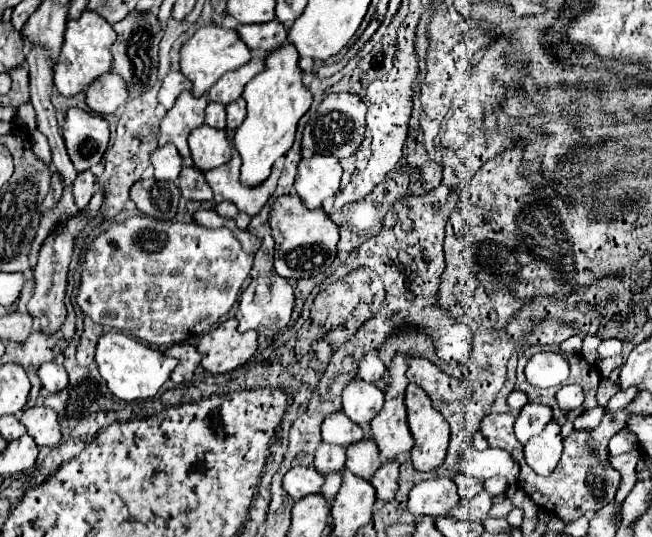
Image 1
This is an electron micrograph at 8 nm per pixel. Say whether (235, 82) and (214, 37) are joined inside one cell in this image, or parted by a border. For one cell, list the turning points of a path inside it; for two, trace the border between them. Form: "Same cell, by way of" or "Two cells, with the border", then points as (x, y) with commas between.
Two cells, with the border (208, 93), (213, 84), (223, 74), (231, 70), (238, 70), (252, 58)

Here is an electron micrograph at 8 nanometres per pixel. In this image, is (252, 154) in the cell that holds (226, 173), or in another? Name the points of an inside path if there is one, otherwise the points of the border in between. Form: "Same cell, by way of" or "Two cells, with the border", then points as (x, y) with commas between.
Two cells, with the border (236, 130), (234, 145), (242, 158), (240, 169), (241, 182), (249, 186), (258, 186), (271, 175), (271, 170), (274, 166)

